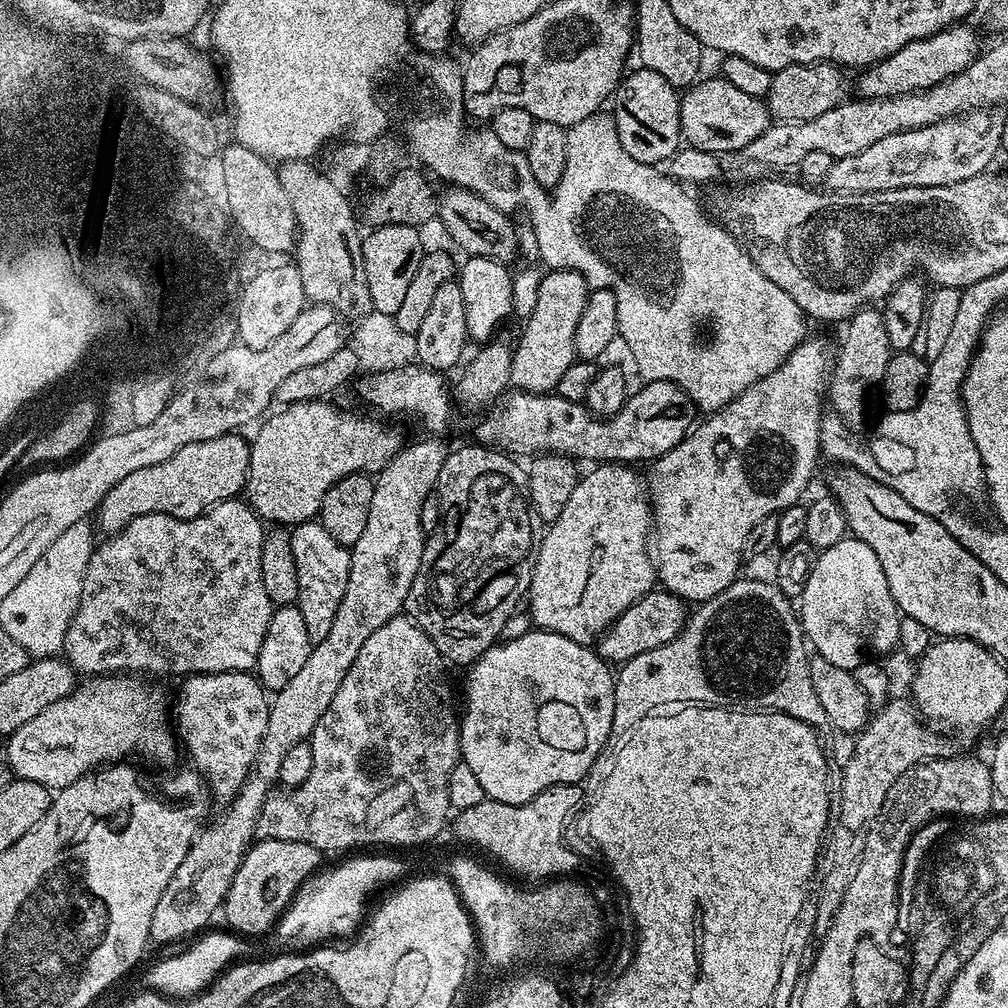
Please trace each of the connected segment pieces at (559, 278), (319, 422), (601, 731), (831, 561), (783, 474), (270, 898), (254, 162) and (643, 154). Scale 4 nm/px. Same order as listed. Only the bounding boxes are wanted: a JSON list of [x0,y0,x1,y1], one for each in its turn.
[[510,268,590,393],[246,398,400,526],[460,630,614,804],[798,536,902,670],[646,339,830,602],[222,839,322,938],[220,142,297,252],[610,66,682,166]]

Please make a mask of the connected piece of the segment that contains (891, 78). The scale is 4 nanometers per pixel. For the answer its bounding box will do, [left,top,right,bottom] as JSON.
[856,22,982,100]

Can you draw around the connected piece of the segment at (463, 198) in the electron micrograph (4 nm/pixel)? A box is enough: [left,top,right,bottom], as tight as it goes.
[438,186,518,262]

